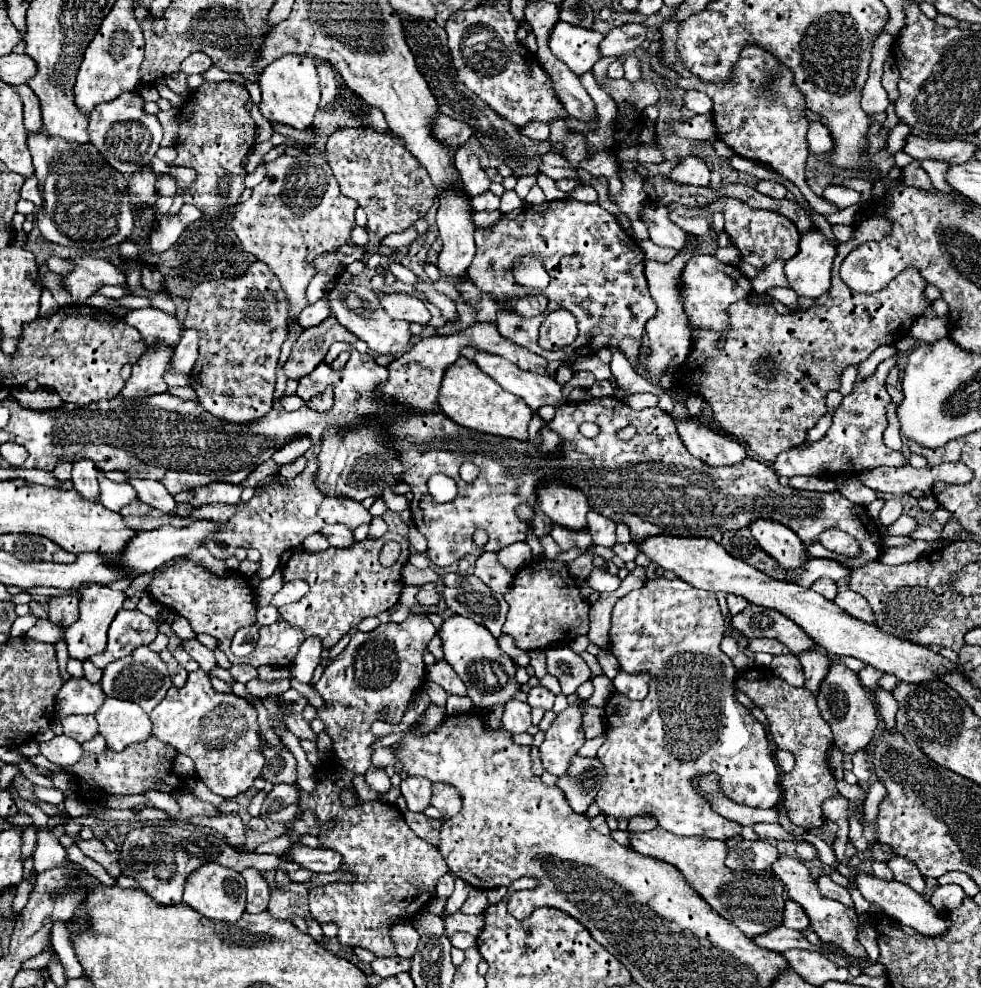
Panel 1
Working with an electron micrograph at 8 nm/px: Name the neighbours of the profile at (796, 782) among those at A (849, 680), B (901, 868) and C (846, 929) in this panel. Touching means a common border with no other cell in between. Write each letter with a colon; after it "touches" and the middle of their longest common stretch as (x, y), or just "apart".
A: touches (823, 718)
B: apart
C: apart

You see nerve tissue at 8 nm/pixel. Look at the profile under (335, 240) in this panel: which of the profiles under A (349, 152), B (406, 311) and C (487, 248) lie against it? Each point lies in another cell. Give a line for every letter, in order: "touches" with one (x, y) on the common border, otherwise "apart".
A: touches (340, 188)
B: apart
C: apart

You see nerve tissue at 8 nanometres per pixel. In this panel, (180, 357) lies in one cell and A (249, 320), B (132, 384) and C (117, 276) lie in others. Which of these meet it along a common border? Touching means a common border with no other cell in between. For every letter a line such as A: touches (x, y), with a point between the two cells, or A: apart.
A: touches (197, 347)
B: touches (170, 358)
C: apart

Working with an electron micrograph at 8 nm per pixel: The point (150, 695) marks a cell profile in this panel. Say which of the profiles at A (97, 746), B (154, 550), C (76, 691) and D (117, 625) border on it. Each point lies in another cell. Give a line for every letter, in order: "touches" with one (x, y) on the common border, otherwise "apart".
A: apart
B: apart
C: touches (102, 690)
D: touches (126, 656)

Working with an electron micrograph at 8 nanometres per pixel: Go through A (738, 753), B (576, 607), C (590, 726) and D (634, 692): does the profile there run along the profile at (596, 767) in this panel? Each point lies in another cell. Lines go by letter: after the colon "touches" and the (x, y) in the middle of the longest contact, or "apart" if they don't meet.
A: touches (603, 779)
B: apart
C: apart
D: apart

